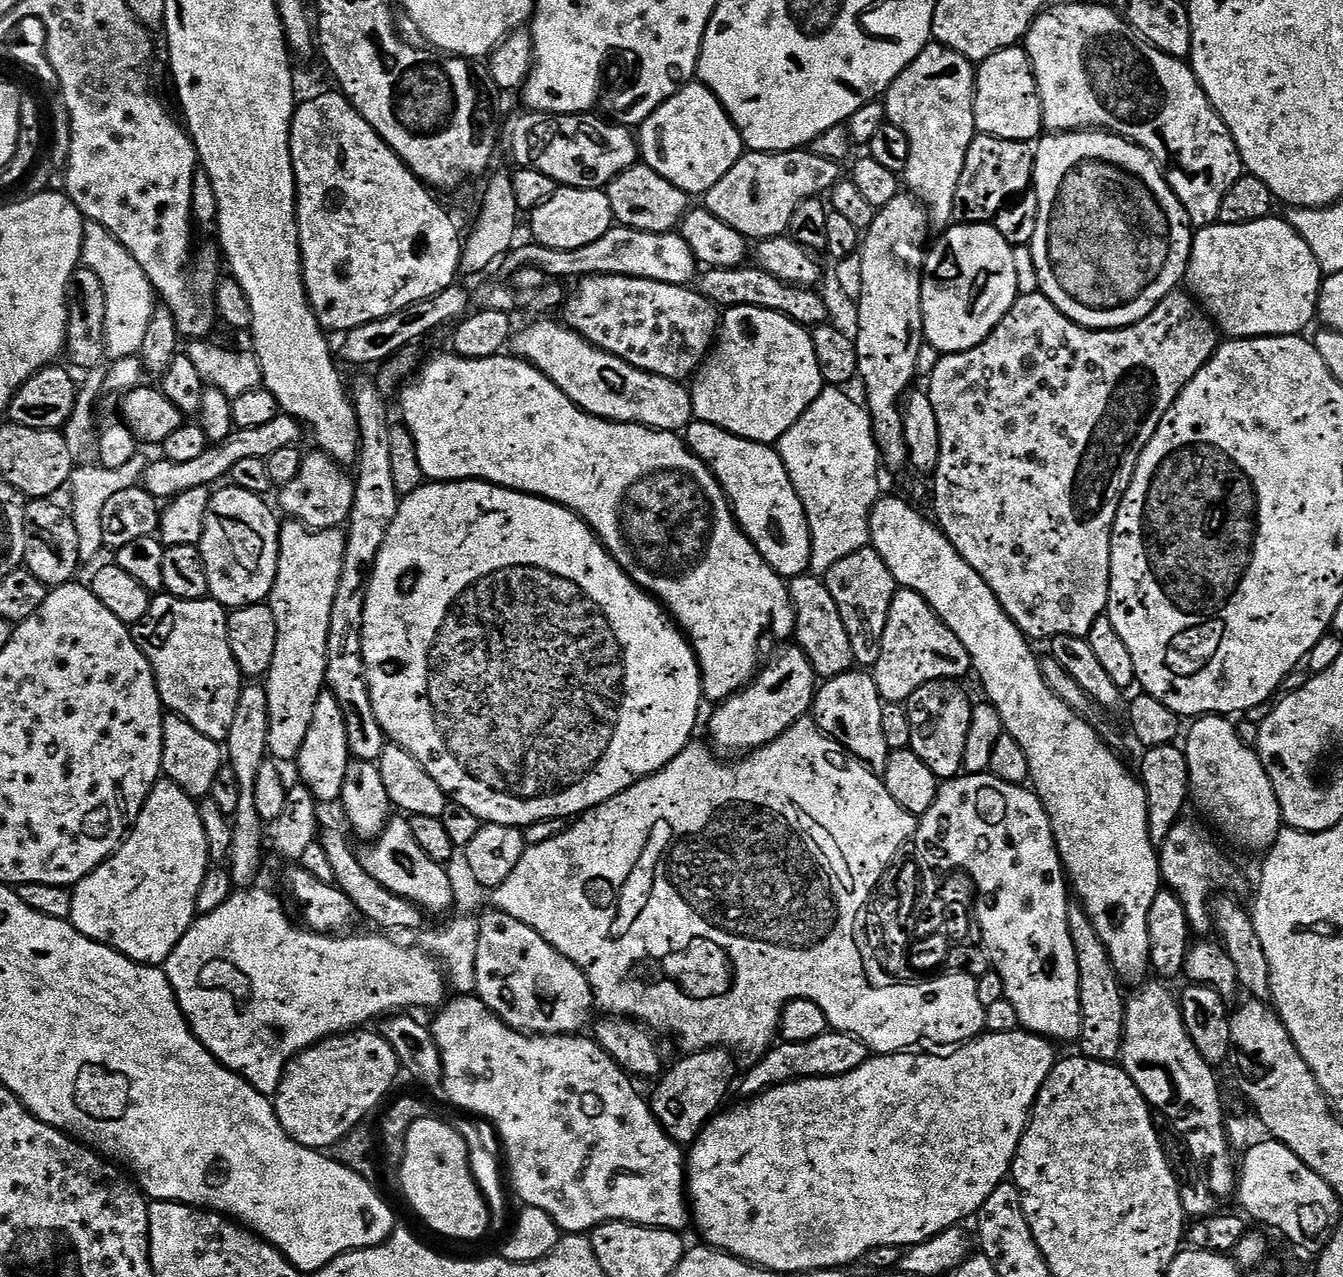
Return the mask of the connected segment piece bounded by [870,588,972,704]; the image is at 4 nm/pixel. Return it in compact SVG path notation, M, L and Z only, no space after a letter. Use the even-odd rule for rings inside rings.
M900 588L890 602L890 614L882 634L882 654L878 654L878 662L870 669L880 699L890 704L907 702L918 686L935 680L959 681L960 676L969 675L971 666L966 646L954 638L932 607L917 592Z

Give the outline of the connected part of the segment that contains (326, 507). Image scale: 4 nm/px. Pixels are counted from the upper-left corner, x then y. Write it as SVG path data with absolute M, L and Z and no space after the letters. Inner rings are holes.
M312 450L309 456L307 453L301 459L298 474L279 489L279 511L284 511L285 517L305 524L307 528L340 528L347 525L350 510L354 506L356 486L353 477L344 472L347 471L331 460L325 452Z

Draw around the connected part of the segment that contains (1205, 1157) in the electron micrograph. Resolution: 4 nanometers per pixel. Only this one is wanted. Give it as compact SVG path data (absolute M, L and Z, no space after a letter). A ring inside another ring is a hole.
M1164 982L1148 983L1141 983L1133 991L1137 992L1130 996L1124 1010L1124 1041L1120 1047L1122 1067L1130 1074L1134 1086L1138 1086L1138 1090L1149 1105L1159 1115L1161 1112L1172 1123L1173 1130L1171 1131L1186 1138L1192 1158L1199 1165L1213 1194L1219 1198L1225 1198L1228 1195L1231 1197L1237 1191L1238 1168L1235 1163L1232 1165L1232 1154L1228 1150L1224 1108L1220 1105L1220 1084L1216 1081L1216 1072L1203 1060L1201 1054L1195 1049L1194 1043L1191 1042L1186 1026L1183 1024L1177 997L1175 995L1172 997L1168 993L1169 985Z

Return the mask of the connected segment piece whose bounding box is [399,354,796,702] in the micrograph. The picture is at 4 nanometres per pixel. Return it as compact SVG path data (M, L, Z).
M455 354L447 355L436 356L425 364L423 361L414 376L416 384L409 383L399 393L400 412L404 415L402 424L408 429L412 445L416 447L418 466L422 466L425 481L484 480L487 484L512 488L516 492L526 493L527 496L541 496L544 500L553 500L554 503L581 516L591 526L604 549L612 555L614 562L618 562L621 570L649 596L659 600L665 612L676 621L680 631L688 637L688 643L695 650L696 661L700 667L700 685L704 688L703 699L721 702L748 684L758 672L756 655L760 652L760 628L772 628L773 634L780 642L787 641L795 633L796 615L785 577L779 576L763 560L736 523L727 495L711 467L705 461L699 460L677 433L658 432L641 424L618 424L613 420L602 420L597 416L591 416L589 412L584 412L577 404L570 402L570 398L566 398L566 394L562 394L562 390L558 390L558 386L554 386L554 382L550 382L546 374L542 374L533 364L515 354L501 354L477 360L462 358Z

